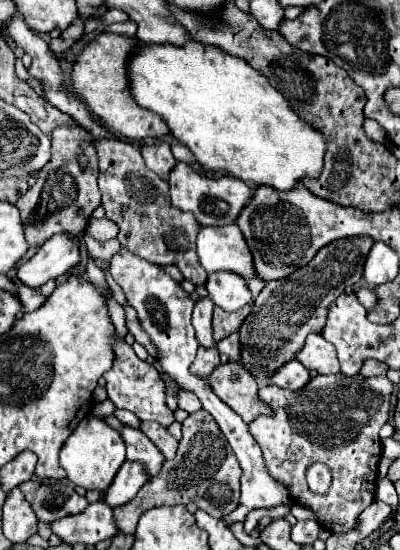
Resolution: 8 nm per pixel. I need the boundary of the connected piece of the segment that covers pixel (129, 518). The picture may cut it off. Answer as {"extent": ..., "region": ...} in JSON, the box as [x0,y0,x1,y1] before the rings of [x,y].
{"extent":[114,411,242,533],"region":[[[206,411],[192,413],[182,423],[182,439],[178,455],[172,461],[166,461],[162,473],[150,479],[132,501],[114,509],[116,525],[122,533],[134,533],[136,523],[146,509],[160,505],[180,505],[180,503],[182,505],[196,503],[198,509],[206,511],[210,517],[222,519],[226,513],[232,513],[238,507],[240,477],[242,473],[238,459],[234,457],[234,451],[230,449],[228,441],[222,437],[222,431],[218,429],[216,421]]]}

